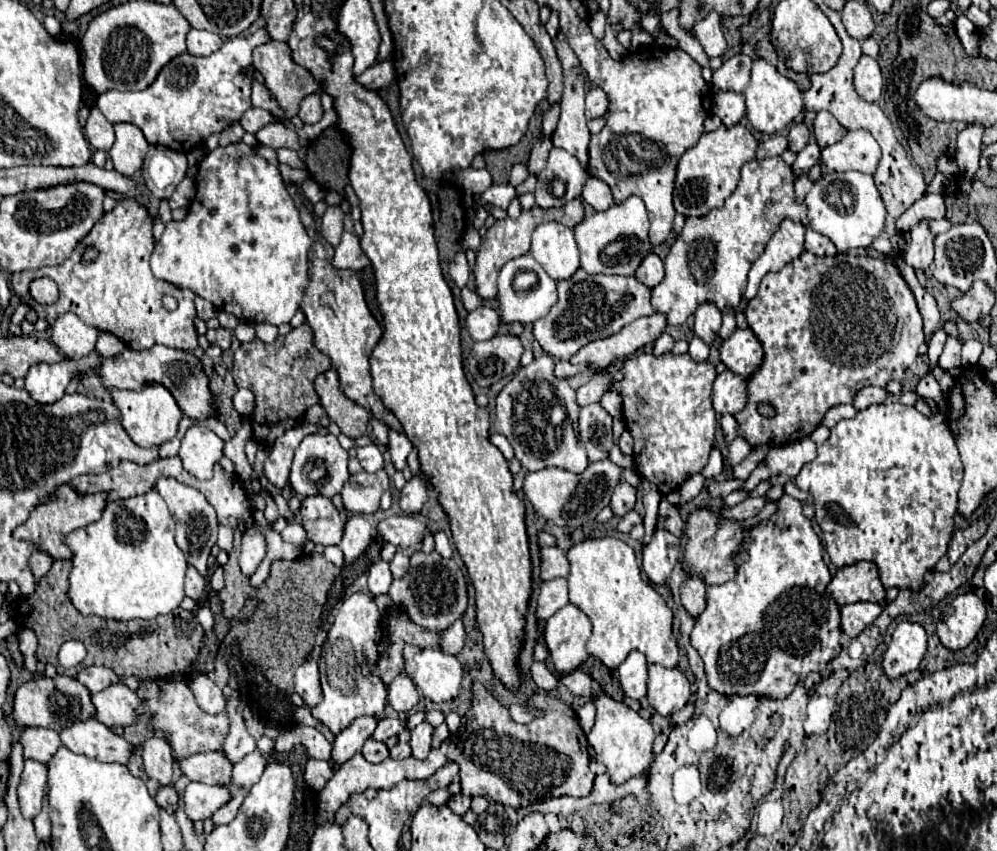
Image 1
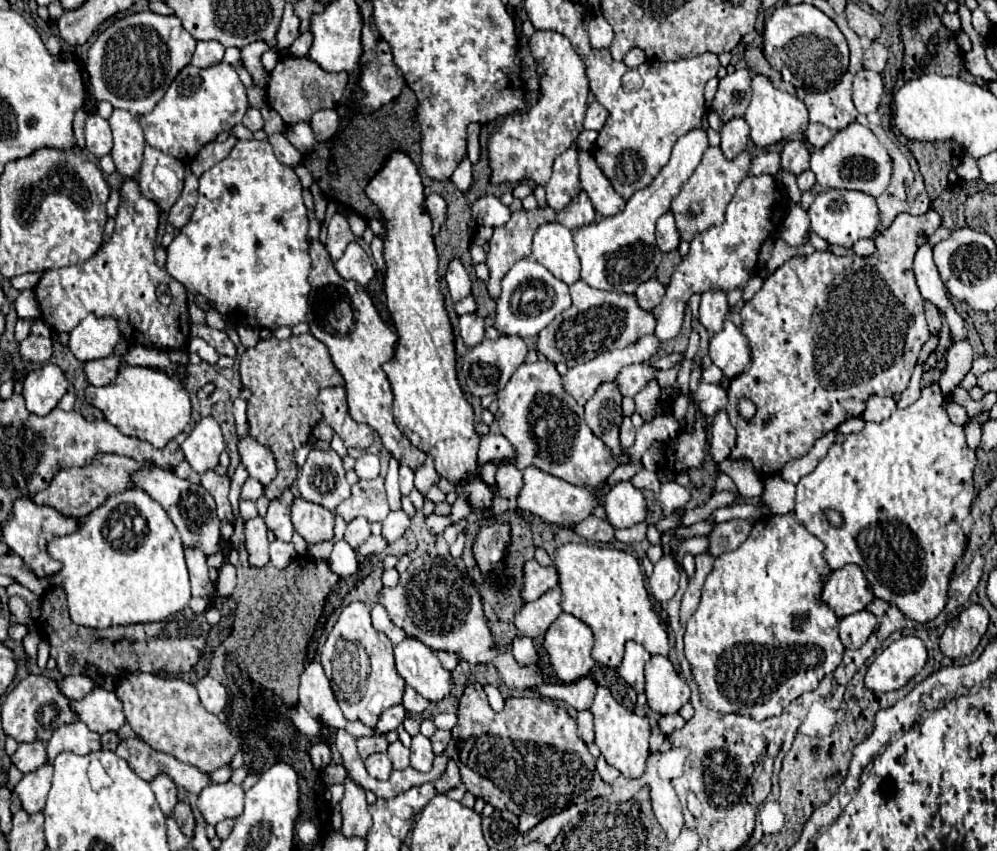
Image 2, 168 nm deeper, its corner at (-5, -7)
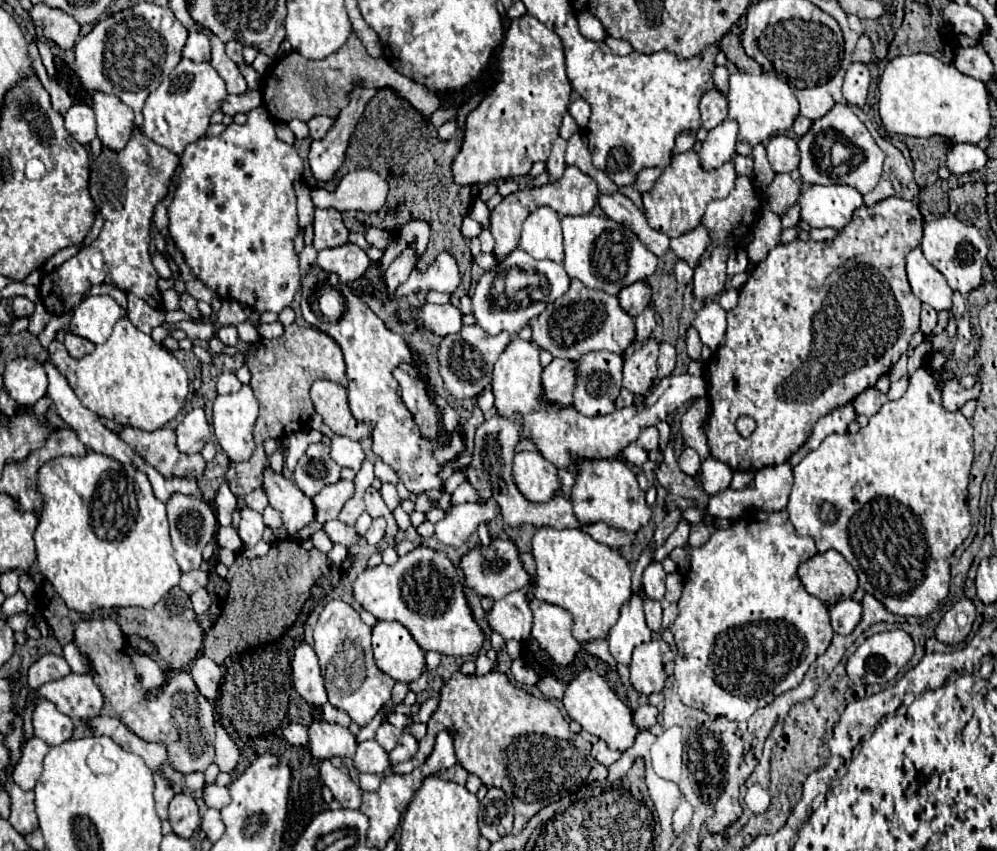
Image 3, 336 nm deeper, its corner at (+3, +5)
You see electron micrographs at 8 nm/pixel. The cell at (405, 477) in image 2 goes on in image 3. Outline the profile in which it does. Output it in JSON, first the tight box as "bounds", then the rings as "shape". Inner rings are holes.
{"bounds":[382,484,400,512],"shape":[[[382,484],[382,498],[386,502],[386,506],[390,508],[390,512],[394,512],[394,508],[398,506],[400,498],[398,498],[398,492],[396,492],[396,486],[394,484]]]}

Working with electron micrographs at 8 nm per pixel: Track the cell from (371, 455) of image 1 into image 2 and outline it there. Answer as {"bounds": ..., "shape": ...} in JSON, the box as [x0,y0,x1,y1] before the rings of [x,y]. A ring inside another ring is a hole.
{"bounds":[354,454,380,480],"shape":[[[364,454],[356,460],[356,466],[354,466],[354,472],[358,474],[358,478],[364,478],[364,480],[372,480],[380,474],[380,460],[376,454]]]}

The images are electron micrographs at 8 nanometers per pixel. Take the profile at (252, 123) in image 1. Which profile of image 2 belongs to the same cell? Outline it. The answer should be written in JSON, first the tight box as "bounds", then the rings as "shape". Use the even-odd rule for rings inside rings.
{"bounds":[242,108,264,132],"shape":[[[248,108],[246,114],[244,114],[244,120],[242,124],[250,130],[250,132],[256,132],[256,130],[262,130],[264,126],[264,120],[262,120],[262,114],[258,108]]]}

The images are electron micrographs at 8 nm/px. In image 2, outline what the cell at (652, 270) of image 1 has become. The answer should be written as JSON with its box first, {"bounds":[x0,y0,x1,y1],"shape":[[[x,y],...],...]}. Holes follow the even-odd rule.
{"bounds":[636,278,666,312],"shape":[[[650,278],[648,282],[644,282],[638,290],[636,290],[636,300],[638,300],[638,306],[646,312],[650,312],[654,306],[658,306],[662,302],[666,294],[666,288],[656,280],[656,278]]]}

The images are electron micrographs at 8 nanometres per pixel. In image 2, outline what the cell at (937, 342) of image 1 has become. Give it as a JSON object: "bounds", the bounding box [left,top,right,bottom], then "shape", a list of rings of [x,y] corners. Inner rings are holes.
{"bounds":[914,244,966,340],"shape":[[[930,244],[920,246],[920,250],[916,252],[914,274],[916,274],[916,282],[918,282],[922,298],[932,302],[944,314],[944,318],[952,330],[954,340],[964,338],[966,336],[964,320],[960,318],[960,314],[952,306],[952,300],[948,298],[948,290],[946,290],[944,282],[940,280],[940,274],[936,270],[934,260],[932,260],[932,246]]]}

